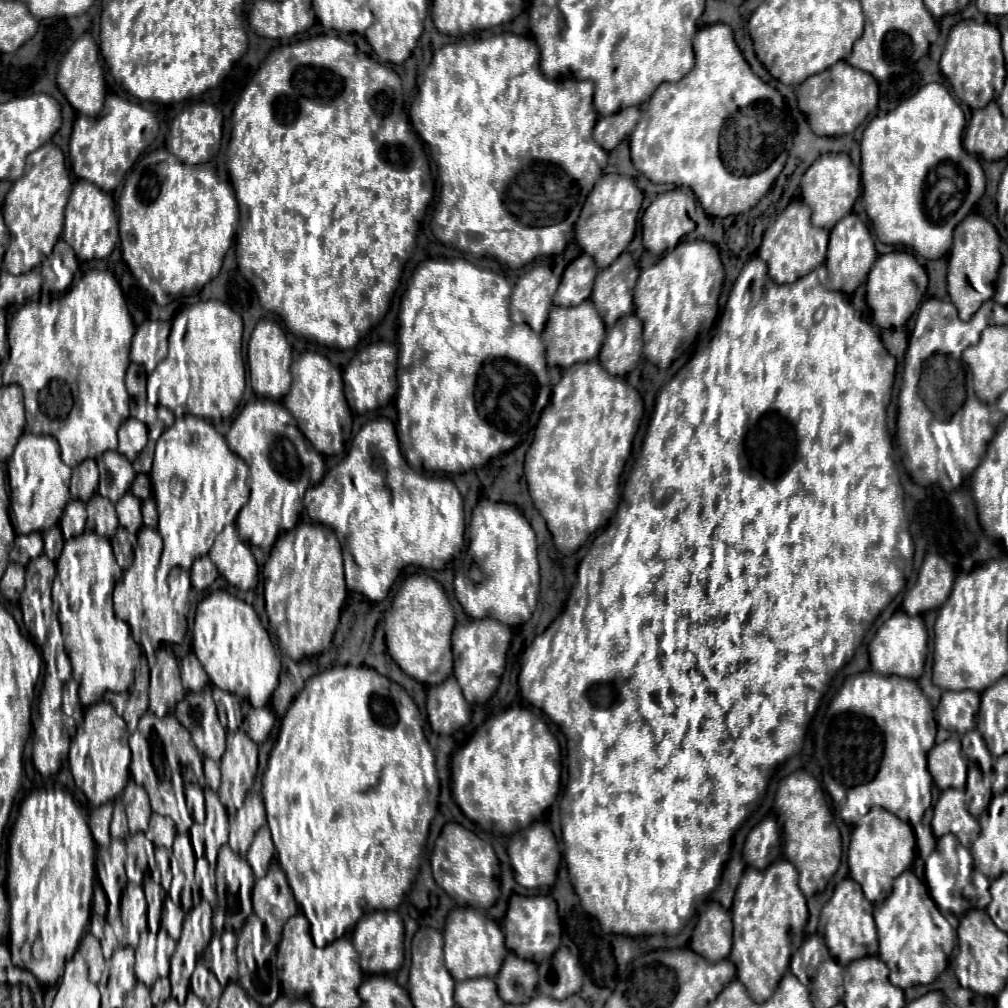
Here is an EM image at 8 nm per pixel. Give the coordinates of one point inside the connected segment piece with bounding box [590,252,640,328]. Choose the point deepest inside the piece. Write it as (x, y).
(612, 295)

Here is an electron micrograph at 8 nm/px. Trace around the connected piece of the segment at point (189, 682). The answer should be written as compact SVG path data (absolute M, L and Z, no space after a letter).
M192 652L180 660L180 670L182 670L182 684L188 692L200 692L208 684L208 676Z

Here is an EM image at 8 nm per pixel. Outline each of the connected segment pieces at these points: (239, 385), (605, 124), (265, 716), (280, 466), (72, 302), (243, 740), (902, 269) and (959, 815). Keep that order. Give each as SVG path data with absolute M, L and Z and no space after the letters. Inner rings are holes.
M220 300L196 302L180 310L172 321L168 356L148 375L147 400L153 405L166 406L176 416L192 414L214 423L229 419L238 408L246 388L242 318Z
M624 108L612 116L598 118L598 124L594 128L594 142L600 144L604 150L614 150L640 120L638 108Z
M264 706L264 708L252 708L250 714L246 716L248 720L248 736L256 742L256 744L262 744L268 736L268 732L272 730L274 726L274 712L270 706Z
M270 399L248 402L232 422L226 440L230 450L236 452L252 472L252 494L248 504L238 512L236 520L240 538L268 552L279 533L291 530L298 523L307 488L320 483L325 474L324 458L310 447L308 440L304 440L304 434L296 428L296 422L286 408Z
M90 270L64 295L42 295L22 308L8 326L10 358L4 368L4 384L20 384L24 390L30 376L32 382L42 384L40 388L48 386L52 378L66 378L77 402L67 420L59 421L50 433L60 444L60 456L70 468L86 458L96 460L106 450L116 450L116 430L130 416L124 378L134 336L134 324L118 280L112 272ZM41 298L47 300L43 303Z
M242 730L228 732L228 746L226 746L226 752L220 762L220 770L222 770L222 784L218 788L220 800L224 802L226 798L230 798L230 788L232 788L232 782L236 776L244 776L246 772L254 774L256 768L258 768L256 744ZM246 762L254 762L252 770L246 770L246 766L248 766Z
M890 252L890 254L878 256L866 282L866 302L872 308L874 324L878 328L902 328L906 320L922 304L926 286L928 286L928 274L912 254Z
M948 788L940 794L934 806L932 832L936 838L944 834L954 834L962 846L970 848L972 832L980 832L980 826L978 826L978 820L968 814L964 790Z

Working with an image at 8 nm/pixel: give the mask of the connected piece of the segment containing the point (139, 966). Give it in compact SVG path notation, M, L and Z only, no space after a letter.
M144 932L136 948L136 978L148 988L158 980L154 950L156 950L156 936L152 932Z

